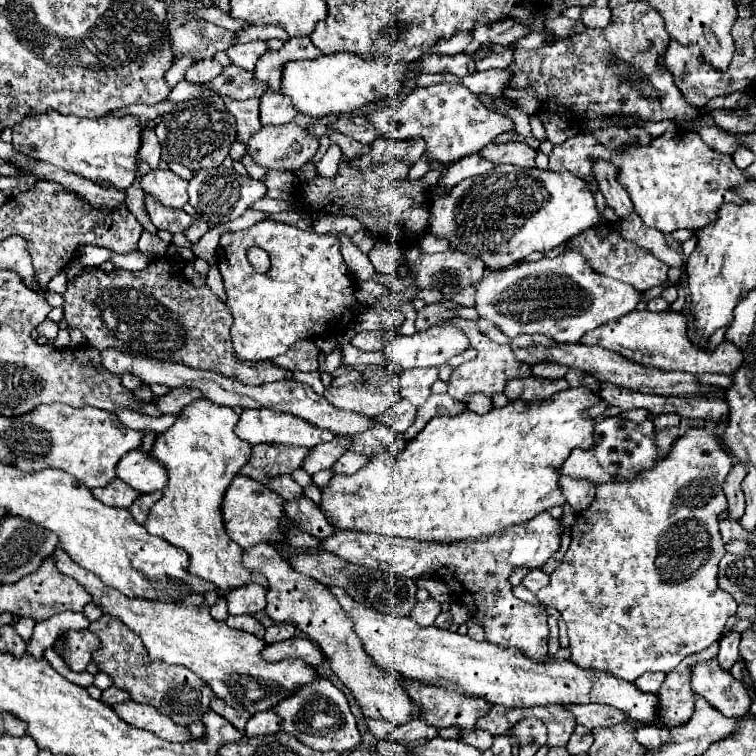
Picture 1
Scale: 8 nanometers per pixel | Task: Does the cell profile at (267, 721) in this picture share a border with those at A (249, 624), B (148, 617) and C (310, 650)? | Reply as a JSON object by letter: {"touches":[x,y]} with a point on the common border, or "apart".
{"A":"apart","B":{"touches":[262,711]},"C":"apart"}

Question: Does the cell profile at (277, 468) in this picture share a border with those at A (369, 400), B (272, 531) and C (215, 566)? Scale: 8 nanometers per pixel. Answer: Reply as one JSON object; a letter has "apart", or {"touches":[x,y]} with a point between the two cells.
{"A":"apart","B":{"touches":[252,478]},"C":{"touches":[247,460]}}

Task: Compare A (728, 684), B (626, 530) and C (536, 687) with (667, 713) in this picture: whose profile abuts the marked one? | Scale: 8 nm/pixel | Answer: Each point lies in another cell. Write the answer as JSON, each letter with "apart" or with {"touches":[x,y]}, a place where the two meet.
{"A":{"touches":[688,673]},"B":{"touches":[688,656]},"C":{"touches":[656,708]}}

